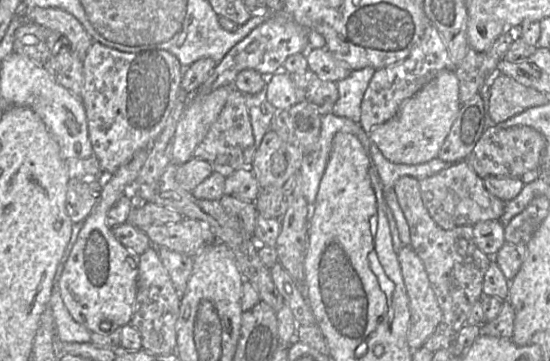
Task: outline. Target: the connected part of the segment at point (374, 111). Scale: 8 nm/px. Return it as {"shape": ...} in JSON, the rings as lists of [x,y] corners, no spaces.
{"shape":[[[429,24],[419,44],[412,49],[407,58],[375,71],[362,99],[360,125],[366,133],[369,133],[373,126],[393,118],[401,104],[420,91],[439,72],[455,68],[443,38],[437,28]]]}

